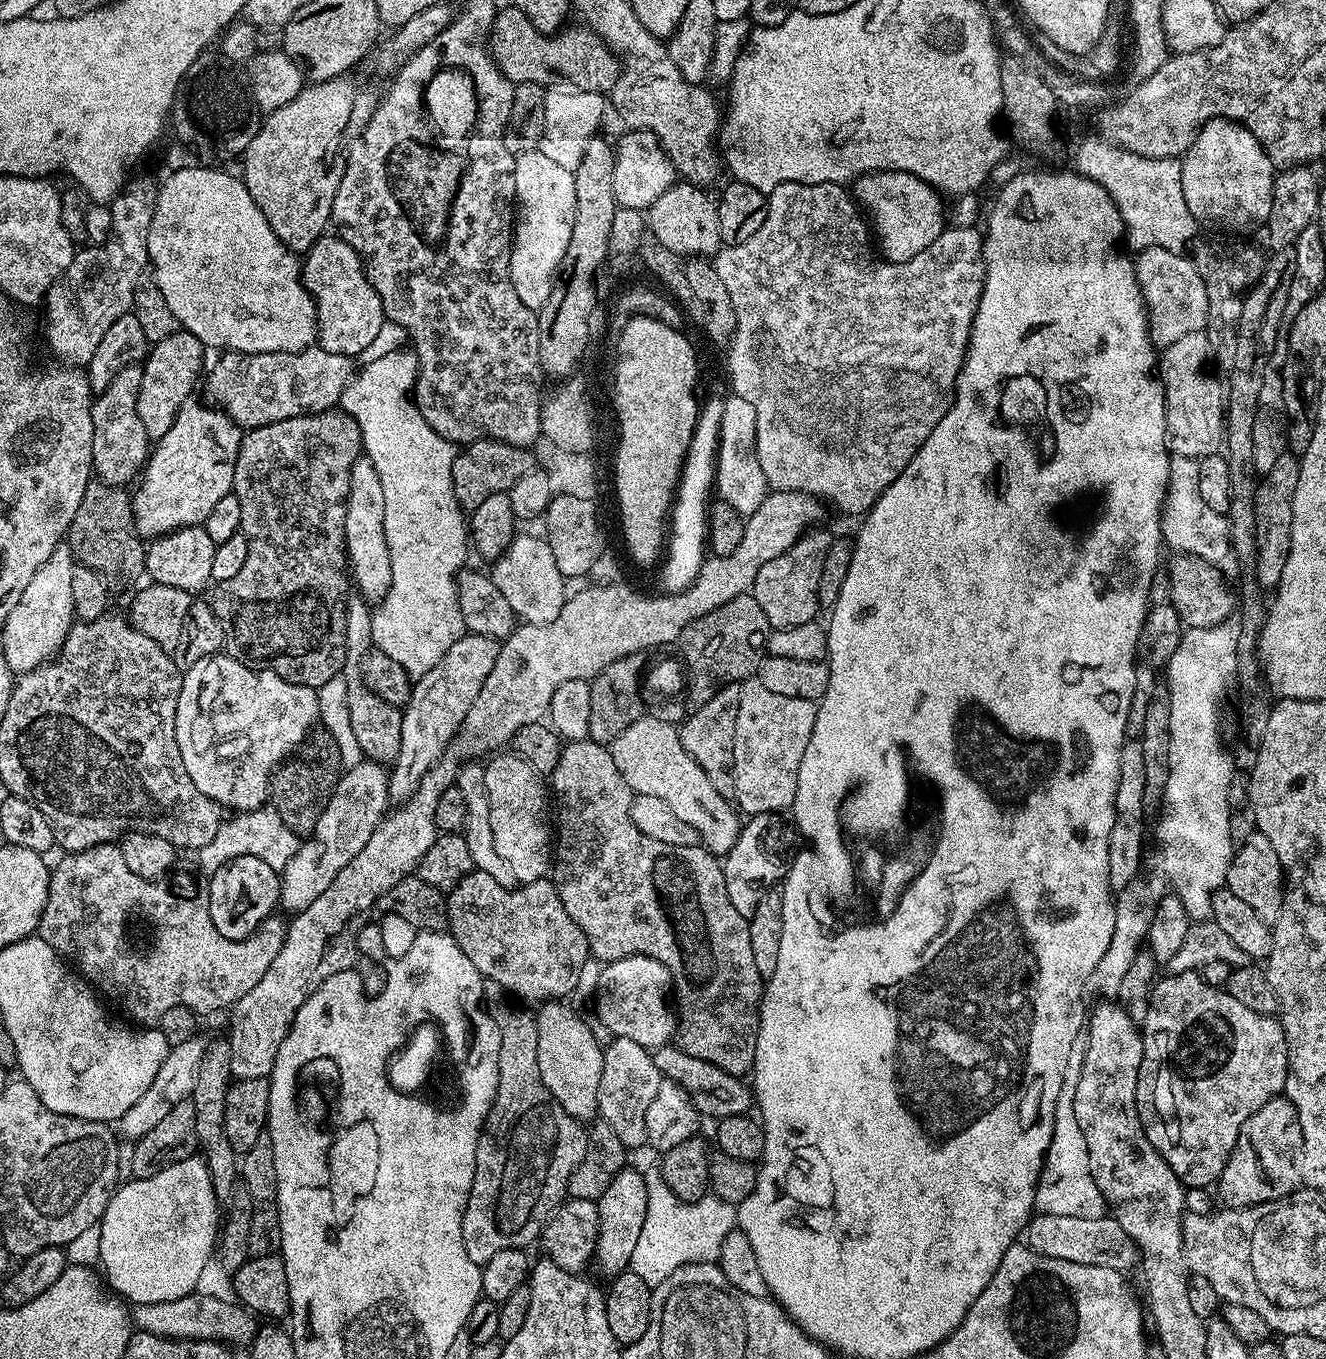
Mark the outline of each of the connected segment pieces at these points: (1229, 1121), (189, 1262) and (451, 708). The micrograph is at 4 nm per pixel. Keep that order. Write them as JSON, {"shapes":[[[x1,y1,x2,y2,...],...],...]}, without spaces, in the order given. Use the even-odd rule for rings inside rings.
{"shapes":[[[1183,972,1177,976,1168,974,1157,979,1153,989,1152,997,1150,997,1150,1006,1146,1010,1146,1018,1144,1019,1142,1030,1154,1030,1154,1032,1162,1032,1162,1028,1166,1028,1170,1032,1170,1058,1172,1058,1172,1092,1174,1098,1178,1096,1180,1104,1178,1106,1178,1116,1180,1116,1180,1124,1182,1124,1182,1136,1178,1138,1178,1146,1170,1146,1164,1148,1166,1152,1166,1163,1170,1166,1170,1170,1174,1170,1174,1174,1180,1179,1180,1183,1185,1189,1189,1188,1207,1188,1211,1189,1217,1183,1222,1174,1222,1170,1226,1166,1226,1162,1230,1158,1230,1154,1234,1150,1234,1146,1238,1142,1238,1134,1242,1130,1242,1126,1250,1118,1250,1114,1254,1114,1258,1110,1262,1110,1262,1106,1266,1106,1266,1102,1277,1099,1283,1093,1284,1083,1288,1077,1288,1039,1284,1033,1284,1025,1276,1016,1263,1016,1254,1010,1250,1010,1246,1006,1242,1006,1242,1002,1238,1002,1238,998,1234,998,1223,987,1215,988,1208,985,1203,980,1200,972]],[[200,1154,174,1162,145,1180,132,1178,121,1183,99,1222,99,1263,108,1275,107,1287,132,1306,193,1295,208,1259,213,1259,218,1248,222,1208,216,1203,210,1170]],[[467,632,446,651,434,668,413,683,410,702,402,710,399,753,389,771,388,796,391,803,407,801,425,774,441,759,494,668,500,645,489,636]]]}

